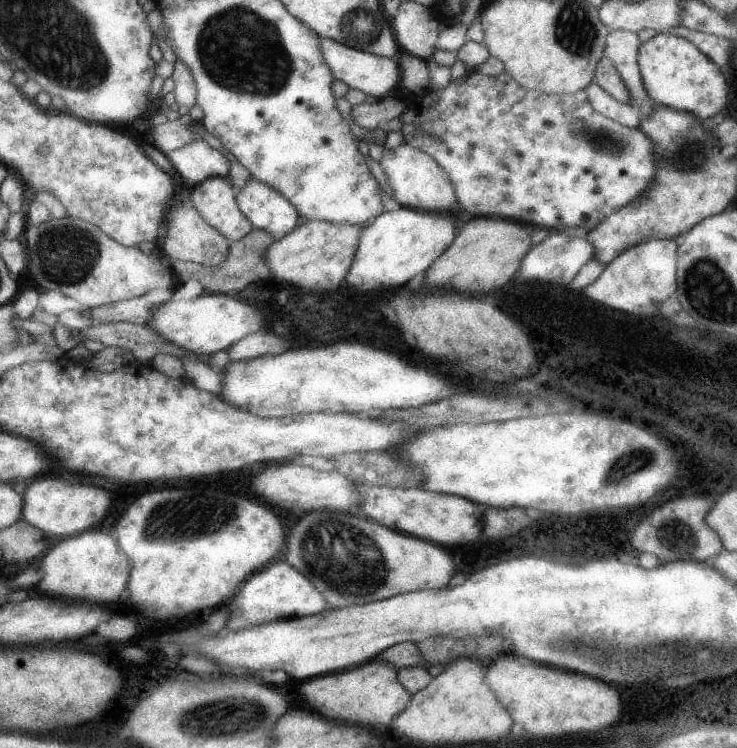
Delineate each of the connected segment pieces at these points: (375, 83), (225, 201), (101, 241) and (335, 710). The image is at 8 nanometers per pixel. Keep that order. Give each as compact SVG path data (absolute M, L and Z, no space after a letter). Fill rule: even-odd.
M315 34L315 36L319 42L319 48L321 48L323 60L331 71L331 76L335 80L344 82L348 88L361 90L366 96L373 96L378 100L385 99L389 90L397 84L400 77L399 66L394 60L345 46L331 38L321 37L319 34Z
M221 177L207 178L207 180L203 180L203 182L194 186L195 188L193 188L190 196L193 208L199 212L199 216L201 216L211 228L215 228L221 236L224 236L228 243L235 242L252 231L253 226L251 226L251 223L241 214L237 206L235 194L233 194L233 190L231 190L228 179Z
M49 218L39 226L26 223L20 239L25 240L24 248L27 248L26 258L29 258L29 274L33 276L37 285L41 286L39 290L42 291L43 288L45 291L59 290L63 296L69 296L87 308L129 300L153 289L172 288L170 267L163 266L157 259L141 252L138 247L121 246L110 236L101 232L97 226L81 220Z
M375 658L349 669L316 676L299 682L299 692L305 707L327 720L358 724L360 727L373 724L389 724L393 716L407 708L410 695L425 688L432 677L426 667L393 668L381 658Z

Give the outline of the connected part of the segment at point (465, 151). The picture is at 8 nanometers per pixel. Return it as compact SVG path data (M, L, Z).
M473 70L451 80L445 86L431 86L421 97L404 95L401 99L404 110L397 116L397 120L401 123L400 131L403 133L404 142L417 150L421 150L421 152L425 152L445 170L445 174L447 174L451 186L455 190L457 204L461 206L462 211L469 212L471 216L507 218L507 220L521 221L523 224L538 226L539 229L549 232L562 231L565 227L575 228L577 226L588 233L599 222L605 220L609 214L621 210L623 206L633 202L637 196L641 196L649 188L649 184L655 176L653 142L638 127L623 126L623 124L613 122L613 120L605 118L599 112L595 112L586 98L584 89L572 93L543 94L543 92L522 88L507 72L501 72L497 76L487 76L481 74L478 70Z

